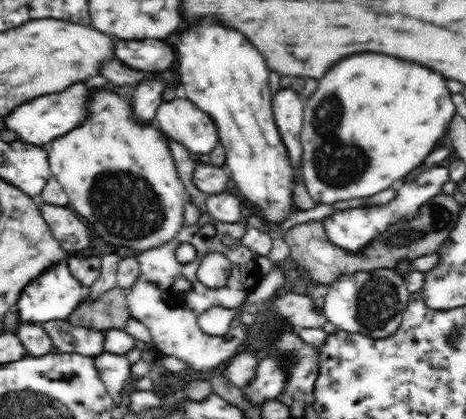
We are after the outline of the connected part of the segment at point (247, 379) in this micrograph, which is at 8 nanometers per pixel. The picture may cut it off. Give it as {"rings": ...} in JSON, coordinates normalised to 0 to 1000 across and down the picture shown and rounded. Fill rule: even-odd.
{"rings":[[[521,835],[496,852],[479,876],[481,897],[487,902],[489,916],[500,916],[515,928],[539,919],[552,897],[552,874],[558,857],[554,840],[543,835]]]}

